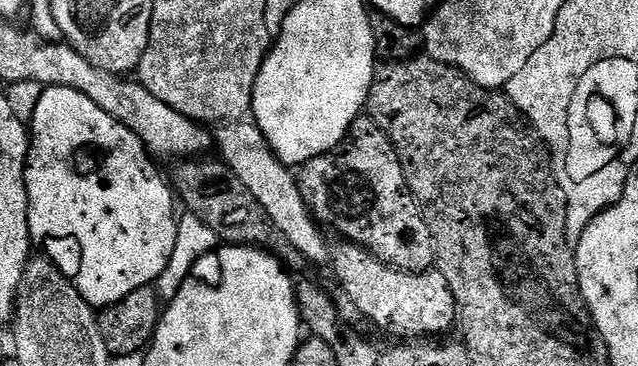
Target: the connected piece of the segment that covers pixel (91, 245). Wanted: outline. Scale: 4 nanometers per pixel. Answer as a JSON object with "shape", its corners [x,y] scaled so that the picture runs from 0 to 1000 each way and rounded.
{"shape":[[[82,232],[72,235],[61,265],[61,281],[55,290],[53,320],[49,333],[49,377],[45,383],[45,432],[39,448],[39,514],[42,516],[42,538],[45,541],[45,650],[53,667],[71,664],[69,694],[83,710],[94,740],[102,749],[107,762],[114,765],[114,776],[124,790],[124,801],[135,822],[146,836],[147,844],[163,844],[174,836],[177,828],[193,822],[193,811],[199,811],[199,801],[212,801],[212,790],[219,784],[232,784],[245,776],[249,754],[255,746],[255,735],[262,735],[262,713],[268,713],[268,689],[274,683],[274,653],[279,612],[279,579],[271,579],[271,544],[274,555],[274,525],[259,489],[252,481],[252,467],[246,456],[248,448],[241,443],[234,421],[234,410],[224,396],[224,385],[212,366],[205,363],[205,352],[199,352],[199,342],[193,342],[187,331],[180,331],[180,320],[174,320],[174,309],[161,309],[161,298],[155,298],[155,287],[149,287],[149,276],[143,276],[143,265],[136,265],[129,249],[119,249],[111,238],[86,238]]]}

